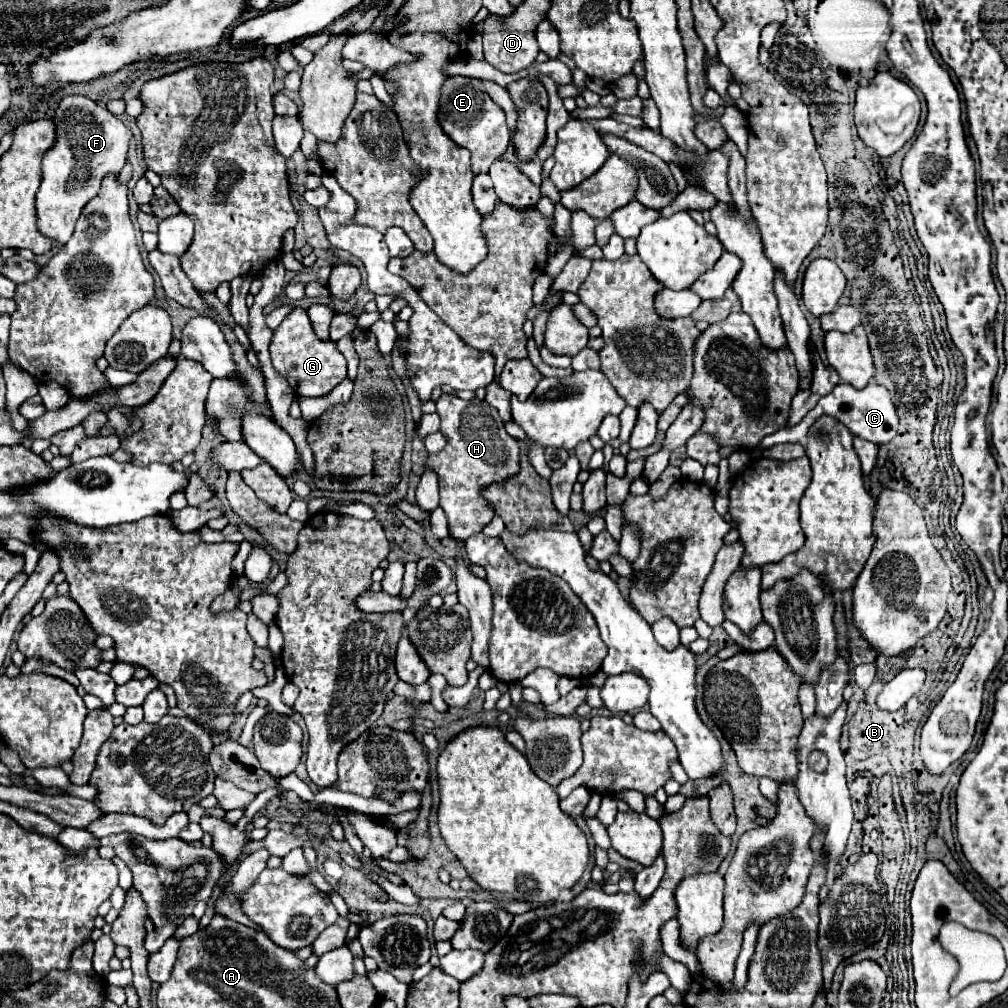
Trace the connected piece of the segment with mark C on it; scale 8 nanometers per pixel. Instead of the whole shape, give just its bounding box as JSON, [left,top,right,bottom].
[755,383,899,451]

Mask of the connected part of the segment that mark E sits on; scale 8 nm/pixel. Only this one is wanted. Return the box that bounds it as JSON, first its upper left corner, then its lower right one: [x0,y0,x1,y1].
[439,77,511,173]

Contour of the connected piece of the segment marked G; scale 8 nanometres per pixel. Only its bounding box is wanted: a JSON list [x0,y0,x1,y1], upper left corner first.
[269,309,347,397]

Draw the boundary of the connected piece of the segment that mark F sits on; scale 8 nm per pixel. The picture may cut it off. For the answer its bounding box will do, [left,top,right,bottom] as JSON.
[37,95,131,243]

